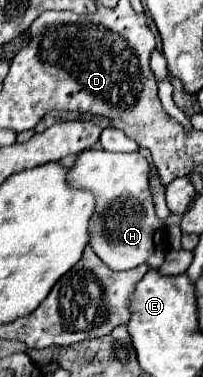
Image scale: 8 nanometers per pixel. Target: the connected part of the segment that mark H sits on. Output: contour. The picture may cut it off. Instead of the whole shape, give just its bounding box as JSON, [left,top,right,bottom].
[67,148,167,270]

